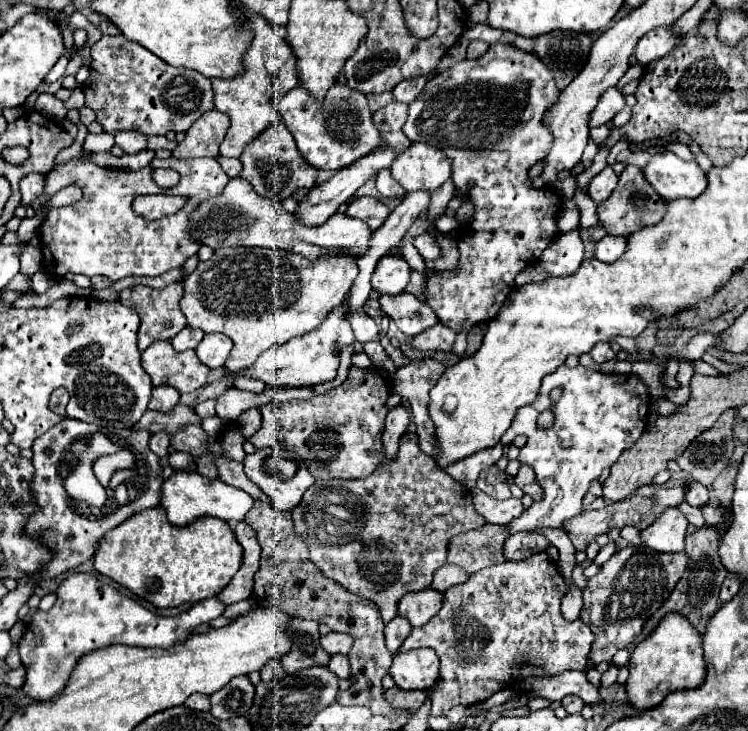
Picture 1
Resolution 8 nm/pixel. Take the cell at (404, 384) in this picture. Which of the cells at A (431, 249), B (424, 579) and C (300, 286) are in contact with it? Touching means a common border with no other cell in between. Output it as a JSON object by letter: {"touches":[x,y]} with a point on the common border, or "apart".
{"A":"apart","B":{"touches":[419,445]},"C":"apart"}

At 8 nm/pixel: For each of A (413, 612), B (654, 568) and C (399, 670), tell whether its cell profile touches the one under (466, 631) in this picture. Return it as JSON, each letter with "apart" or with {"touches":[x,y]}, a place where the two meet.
{"A":{"touches":[433,615]},"B":{"touches":[593,641]},"C":{"touches":[435,654]}}

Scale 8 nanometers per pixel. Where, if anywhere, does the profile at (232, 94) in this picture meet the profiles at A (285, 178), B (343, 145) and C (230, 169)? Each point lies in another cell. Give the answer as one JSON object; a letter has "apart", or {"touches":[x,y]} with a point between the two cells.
{"A":{"touches":[258,136]},"B":{"touches":[281,99]},"C":{"touches":[229,157]}}

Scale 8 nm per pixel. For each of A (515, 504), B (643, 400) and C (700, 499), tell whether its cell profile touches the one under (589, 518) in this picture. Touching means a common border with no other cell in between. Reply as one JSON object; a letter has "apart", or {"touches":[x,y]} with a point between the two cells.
{"A":"apart","B":{"touches":[572,516]},"C":{"touches":[686,491]}}

